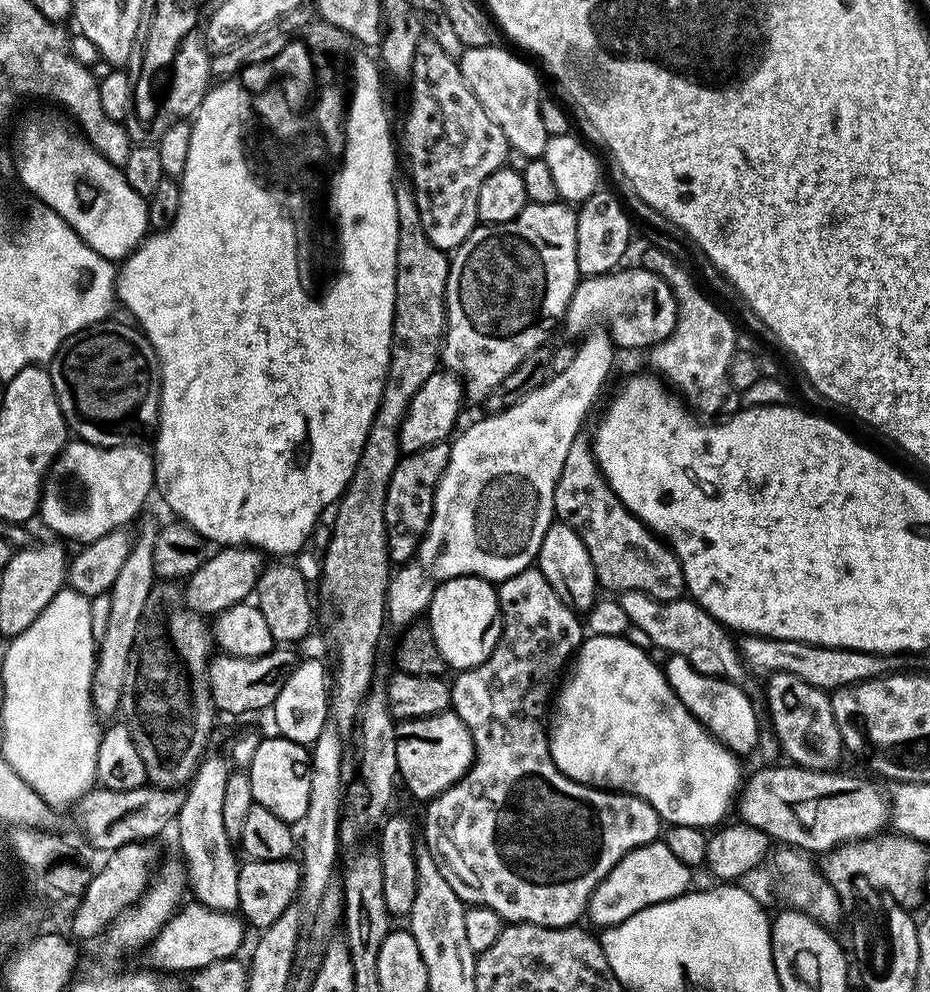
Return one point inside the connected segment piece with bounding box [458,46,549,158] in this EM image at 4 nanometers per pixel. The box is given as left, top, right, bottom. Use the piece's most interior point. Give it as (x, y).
(509, 89)

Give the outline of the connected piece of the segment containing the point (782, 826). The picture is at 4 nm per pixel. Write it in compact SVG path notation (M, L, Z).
M764 766L745 779L738 796L739 819L762 830L773 841L809 854L827 854L840 844L865 840L885 831L890 804L868 780L843 776L840 770L815 772L809 768Z

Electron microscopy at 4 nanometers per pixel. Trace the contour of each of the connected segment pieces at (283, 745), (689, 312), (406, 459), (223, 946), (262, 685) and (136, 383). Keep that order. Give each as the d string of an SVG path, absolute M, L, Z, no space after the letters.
M279 734L273 737L273 740L261 739L252 759L252 765L246 769L250 778L250 786L254 790L257 804L278 814L278 818L289 822L299 822L306 814L306 806L310 803L312 757L305 745L290 742Z
M652 247L656 248L645 250L642 266L672 287L676 299L676 325L662 343L653 344L647 353L648 360L652 363L651 371L667 381L673 389L679 390L685 405L693 413L701 417L708 416L704 418L719 417L719 412L727 406L728 399L733 399L734 396L728 381L728 367L730 358L738 347L736 328L732 325L731 318L714 301L707 300L692 285L687 270L670 253L663 252L660 249L663 247Z
M445 442L426 446L417 452L401 455L398 466L394 470L394 478L390 478L390 490L386 490L386 534L388 535L388 558L393 565L407 564L419 553L420 543L428 529L432 517L432 503L436 497L436 487L440 485L442 474L448 465L451 443Z
M188 903L160 927L160 933L147 945L148 960L153 964L149 965L161 973L197 972L200 968L210 966L210 962L233 959L244 944L246 924L236 912L215 912L201 904Z
M276 646L258 658L242 658L227 654L213 655L208 666L208 684L212 688L212 700L217 713L228 716L244 716L247 712L271 709L278 698L286 678L295 670L298 656L288 646Z
M101 322L92 324L89 328L83 328L78 334L66 338L66 342L62 342L59 350L52 355L50 371L54 382L54 394L58 398L58 406L62 410L64 421L68 423L69 429L86 443L97 444L100 448L117 448L123 444L136 446L144 442L140 440L146 439L147 436L149 439L160 427L160 362L156 359L156 352L152 349L152 344L139 328L130 329L113 322Z

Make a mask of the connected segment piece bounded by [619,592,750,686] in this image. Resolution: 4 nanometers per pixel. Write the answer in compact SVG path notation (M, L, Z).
M626 592L619 597L619 602L622 610L626 610L629 625L633 629L637 628L654 647L661 648L664 654L685 656L690 666L694 666L694 670L704 676L717 676L732 684L747 685L750 672L740 657L733 635L695 600L659 600L641 592Z

